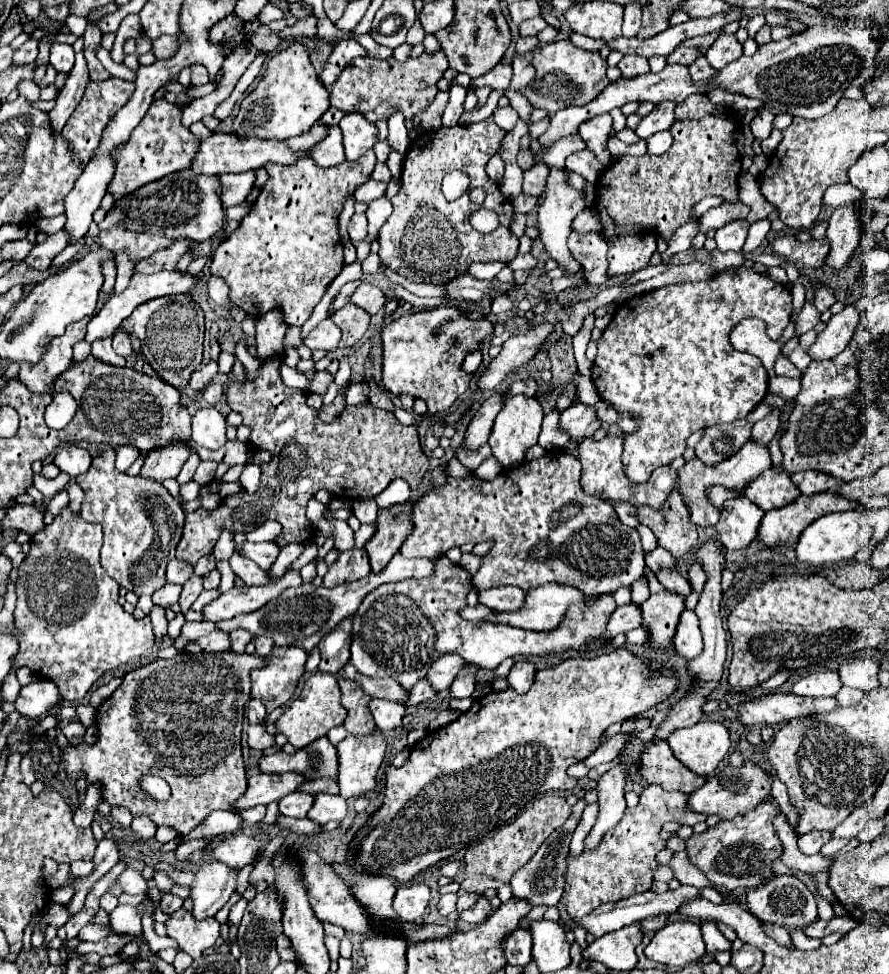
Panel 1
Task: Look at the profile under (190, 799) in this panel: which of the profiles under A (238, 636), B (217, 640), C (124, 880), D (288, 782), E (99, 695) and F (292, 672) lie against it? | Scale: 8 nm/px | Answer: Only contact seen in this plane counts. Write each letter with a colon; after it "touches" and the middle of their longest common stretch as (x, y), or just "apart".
A: touches (236, 652)
B: touches (216, 651)
C: apart
D: touches (242, 794)
E: touches (111, 694)
F: touches (250, 676)

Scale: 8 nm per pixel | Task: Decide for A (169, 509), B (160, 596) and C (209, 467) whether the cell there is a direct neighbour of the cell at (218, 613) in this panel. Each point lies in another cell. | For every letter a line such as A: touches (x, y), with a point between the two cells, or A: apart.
A: apart
B: apart
C: apart

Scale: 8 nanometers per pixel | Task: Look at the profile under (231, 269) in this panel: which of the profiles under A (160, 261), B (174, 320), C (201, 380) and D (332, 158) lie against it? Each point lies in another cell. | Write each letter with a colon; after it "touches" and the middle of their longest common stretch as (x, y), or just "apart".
A: apart
B: apart
C: apart
D: touches (325, 167)

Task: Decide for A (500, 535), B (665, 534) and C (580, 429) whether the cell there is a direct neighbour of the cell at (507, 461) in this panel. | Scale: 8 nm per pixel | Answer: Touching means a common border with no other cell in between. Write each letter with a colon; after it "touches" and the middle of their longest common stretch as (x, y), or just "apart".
A: touches (515, 467)
B: apart
C: apart

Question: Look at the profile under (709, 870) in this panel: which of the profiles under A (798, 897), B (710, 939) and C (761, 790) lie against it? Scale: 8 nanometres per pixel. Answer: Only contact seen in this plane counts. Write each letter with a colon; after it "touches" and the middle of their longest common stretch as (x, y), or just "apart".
A: touches (762, 882)
B: apart
C: touches (744, 812)

